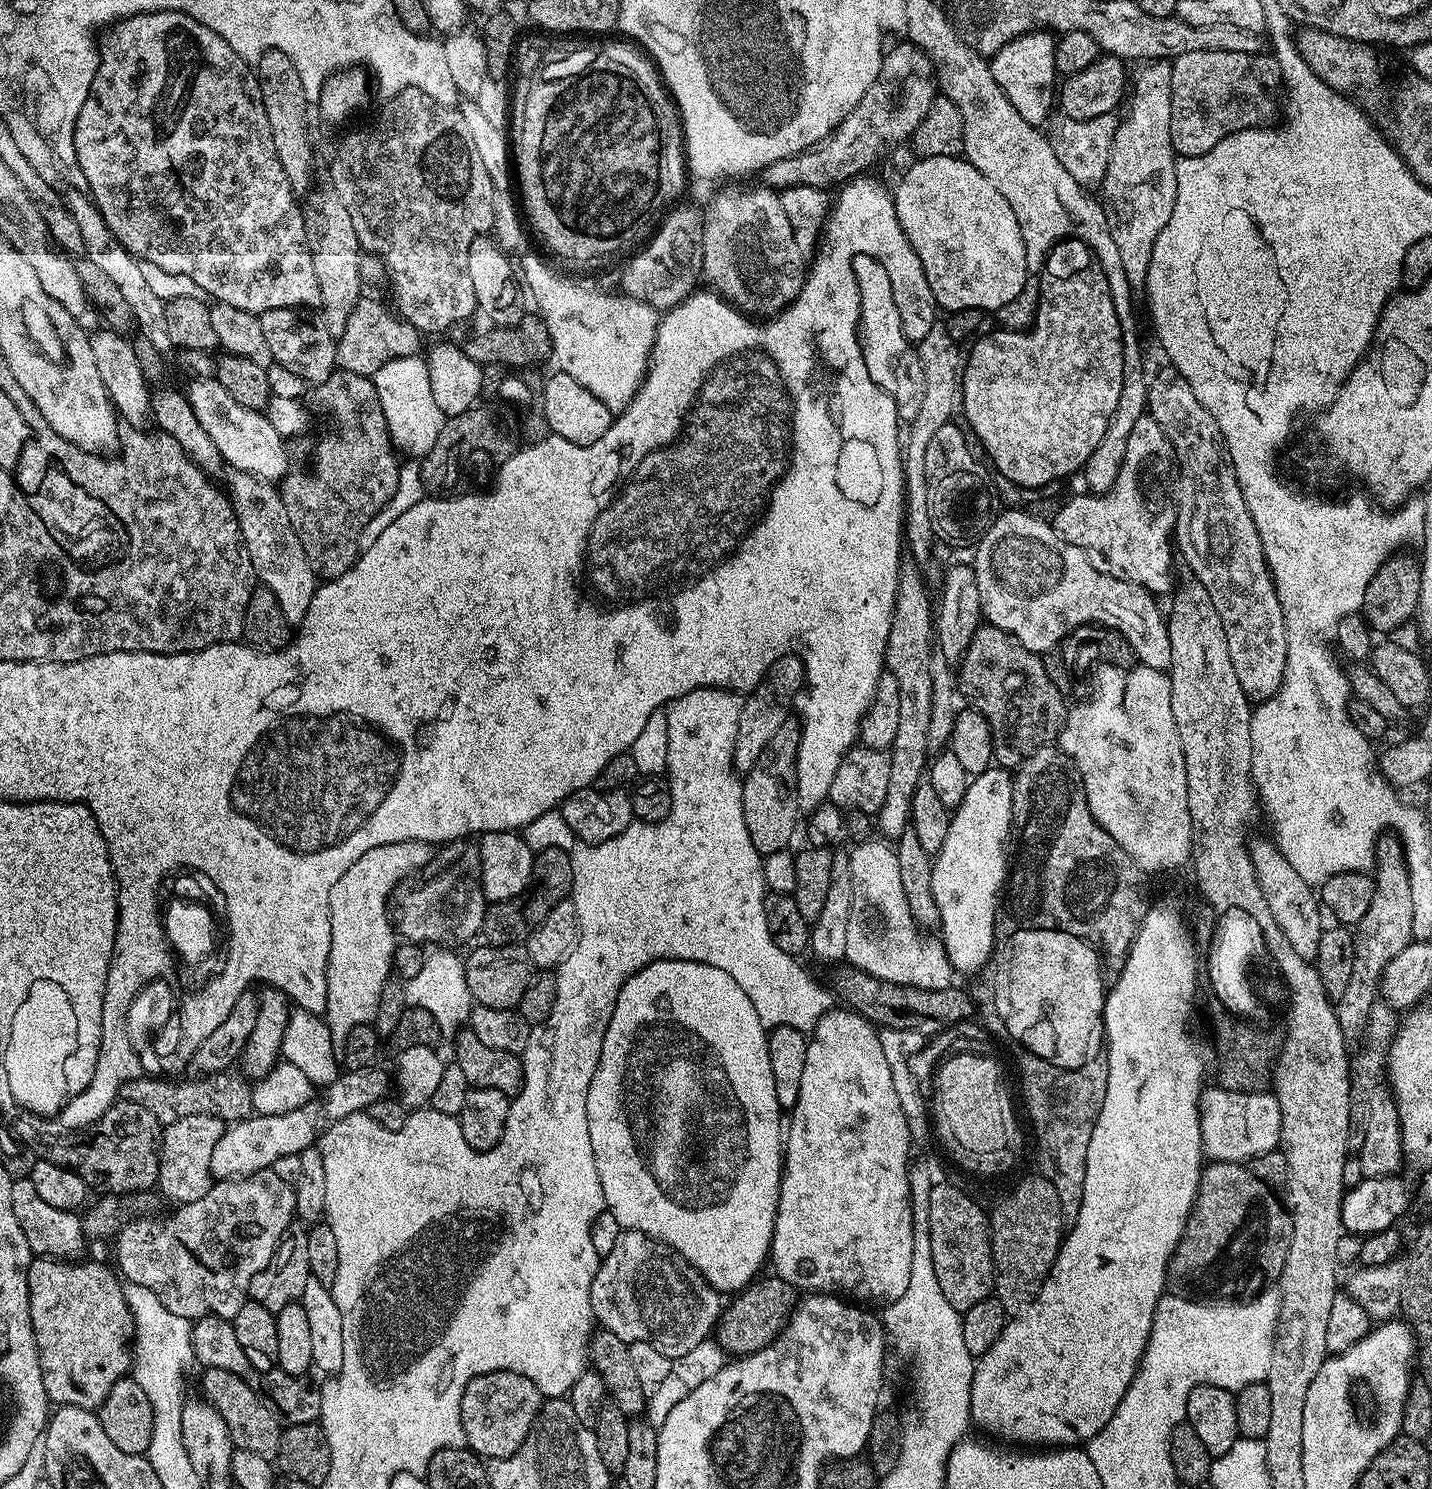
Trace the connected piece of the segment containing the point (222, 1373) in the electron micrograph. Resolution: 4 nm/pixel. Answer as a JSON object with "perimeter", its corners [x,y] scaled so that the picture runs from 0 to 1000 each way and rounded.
{"perimeter":[[[142,919],[142,925],[140,927],[142,940],[145,940],[152,950],[155,950],[155,955],[158,955],[158,960],[161,960],[163,970],[170,974],[177,974],[177,976],[183,976],[183,979],[192,981],[194,976],[194,968],[197,957],[196,954],[184,944],[184,940],[178,935],[166,923],[161,923],[161,920],[154,919]]]}

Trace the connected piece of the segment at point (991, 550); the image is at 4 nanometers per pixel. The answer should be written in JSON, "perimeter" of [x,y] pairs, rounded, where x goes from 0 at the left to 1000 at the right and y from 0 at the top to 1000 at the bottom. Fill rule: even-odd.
{"perimeter":[[[707,343],[701,343],[699,343],[698,346],[696,346],[693,353],[688,356],[687,359],[684,361],[680,368],[680,370],[682,370],[680,381],[682,382],[682,388],[683,388],[683,402],[686,402],[686,414],[689,418],[693,419],[695,422],[703,423],[708,428],[711,428],[711,431],[714,431],[714,434],[716,434],[716,437],[719,437],[724,439],[732,439],[729,438],[733,437],[740,430],[743,430],[745,427],[748,428],[751,422],[755,420],[770,420],[772,422],[777,422],[779,424],[783,424],[783,426],[788,429],[789,434],[792,437],[794,444],[795,444],[798,448],[809,449],[811,450],[815,449],[816,445],[817,445],[817,426],[816,425],[816,417],[811,408],[810,411],[809,407],[807,406],[808,401],[805,400],[805,398],[800,396],[797,392],[790,392],[786,390],[778,388],[772,384],[767,384],[763,379],[763,376],[760,375],[760,371],[756,371],[753,367],[750,367],[747,364],[742,363],[742,361],[735,355],[734,351],[721,348],[718,343],[714,343],[714,344],[704,344]]]}

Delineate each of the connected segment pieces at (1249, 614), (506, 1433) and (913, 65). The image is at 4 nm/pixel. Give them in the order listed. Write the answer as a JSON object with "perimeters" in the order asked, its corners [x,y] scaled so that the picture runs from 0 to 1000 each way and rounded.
{"perimeters":[[[[812,246],[808,248],[807,253],[805,252],[802,255],[800,277],[806,281],[806,283],[809,283],[809,286],[811,286],[821,306],[823,319],[820,328],[820,365],[823,373],[824,371],[827,373],[827,376],[832,383],[830,385],[837,392],[842,394],[842,399],[845,399],[848,410],[851,410],[853,415],[853,423],[856,423],[856,437],[859,437],[859,445],[862,445],[862,453],[865,453],[867,463],[872,467],[872,471],[882,471],[894,464],[899,447],[899,422],[895,407],[892,404],[891,392],[885,383],[877,351],[870,340],[870,334],[867,334],[867,329],[862,318],[862,310],[851,289],[851,283],[848,283],[848,281],[845,281],[845,275],[842,275],[839,270],[837,270],[834,262],[831,262],[831,257],[828,257],[828,254],[825,254],[821,247]]],[[[340,921],[327,928],[323,936],[323,960],[325,970],[341,981],[358,978],[365,971],[377,948],[378,936],[370,925],[358,921]]],[[[631,29],[618,34],[610,58],[602,63],[602,69],[594,74],[583,87],[563,101],[534,113],[532,118],[536,126],[547,128],[563,124],[577,128],[582,123],[585,125],[601,118],[617,101],[636,93],[647,77],[649,77],[649,71],[655,64],[655,56],[648,37],[638,29]]]]}

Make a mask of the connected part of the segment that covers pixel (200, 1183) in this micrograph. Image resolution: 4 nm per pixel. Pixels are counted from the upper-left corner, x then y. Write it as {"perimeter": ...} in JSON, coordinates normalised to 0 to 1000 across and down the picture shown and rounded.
{"perimeter":[[[133,748],[133,751],[124,751],[124,754],[114,756],[110,763],[112,782],[109,794],[110,801],[112,801],[116,805],[121,806],[121,809],[132,809],[138,807],[138,805],[144,805],[144,802],[149,794],[149,790],[147,786],[147,776],[149,775],[149,770],[152,770],[152,764],[155,764],[157,757],[157,753],[144,748]]]}

